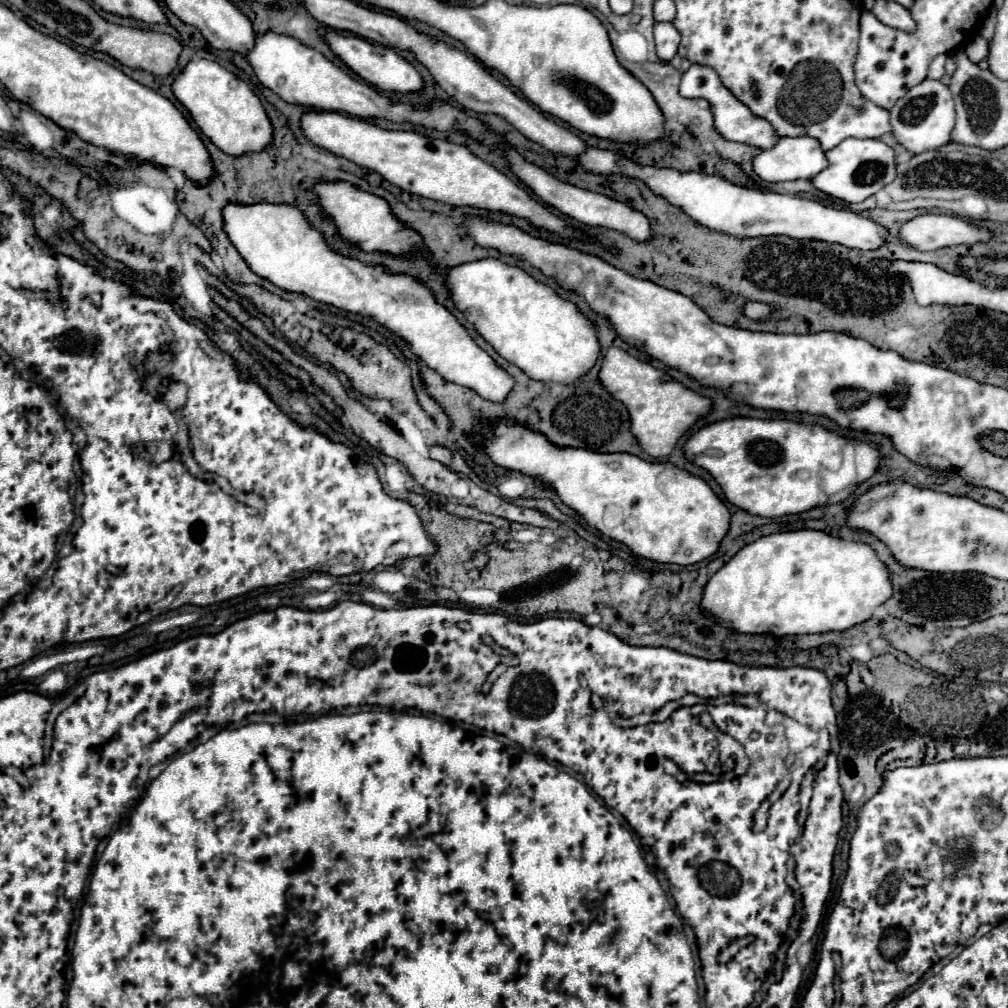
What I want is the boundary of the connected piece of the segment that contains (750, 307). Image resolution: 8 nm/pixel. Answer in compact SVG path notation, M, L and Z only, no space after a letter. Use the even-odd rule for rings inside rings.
M748 302L748 304L744 306L744 312L746 312L746 316L750 316L750 318L754 318L754 320L758 320L758 318L768 318L768 314L772 312L772 306L768 306L768 304L758 304L758 302Z

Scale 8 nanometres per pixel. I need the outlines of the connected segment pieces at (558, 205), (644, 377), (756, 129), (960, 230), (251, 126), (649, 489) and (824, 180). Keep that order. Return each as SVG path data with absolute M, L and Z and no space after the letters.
M510 150L508 154L508 160L510 160L510 166L512 170L518 174L518 178L550 208L556 208L558 212L578 220L580 224L586 224L586 226L604 226L604 228L610 228L610 230L616 230L636 242L648 242L652 240L652 228L648 224L648 218L638 212L636 208L620 202L620 200L612 200L604 194L596 194L596 192L590 192L590 190L582 190L582 188L576 188L576 186L570 186L570 184L564 184L560 180L556 180L554 176L550 176L548 172L544 172L542 168L534 166L534 164L528 164L522 160L522 156L514 150Z
M608 348L602 368L598 372L600 384L610 396L620 400L630 414L630 428L636 436L640 448L652 458L664 458L672 452L678 438L688 432L688 428L696 422L698 416L708 414L710 400L698 396L696 392L684 388L678 382L666 382L664 374L654 366L636 360L622 348Z
M692 64L684 74L682 74L682 82L680 82L680 94L684 98L704 98L710 102L712 114L714 114L714 128L716 132L720 132L720 136L724 136L726 140L732 142L742 142L742 144L750 144L756 148L770 148L778 142L778 138L772 132L772 126L764 120L754 116L742 102L738 102L720 82L718 74L712 68L700 66L700 64Z
M922 214L900 226L898 238L902 244L908 244L916 250L938 250L944 246L956 244L976 244L990 238L988 230L974 228L958 216L942 214Z
M190 60L184 72L172 84L174 96L190 112L196 126L208 136L222 152L230 156L244 156L244 152L260 152L272 140L272 122L260 98L250 86L210 60Z
M508 418L480 420L476 432L466 432L466 438L474 446L480 446L496 466L532 476L542 486L552 488L556 496L574 512L578 512L592 528L616 542L626 544L636 556L680 566L696 564L712 556L718 550L722 536L728 532L730 512L722 500L702 478L692 476L674 464L646 462L626 452L602 454L588 452L586 448L556 448L556 444L548 444L548 438L540 436L540 432L532 432L532 428L518 422L512 424Z
M848 138L840 142L836 148L826 152L828 156L828 168L824 172L816 174L812 178L814 188L820 192L844 200L848 204L852 202L862 202L868 196L876 194L880 188L890 184L896 178L896 164L894 164L894 150L886 146L880 140L858 140L858 138Z

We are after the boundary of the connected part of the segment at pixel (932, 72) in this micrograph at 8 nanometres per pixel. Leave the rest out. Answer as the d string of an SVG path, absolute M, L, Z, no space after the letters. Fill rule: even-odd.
M940 54L936 56L932 62L930 62L930 70L928 70L928 78L934 78L934 80L940 80L944 76L944 62L946 62L946 54Z

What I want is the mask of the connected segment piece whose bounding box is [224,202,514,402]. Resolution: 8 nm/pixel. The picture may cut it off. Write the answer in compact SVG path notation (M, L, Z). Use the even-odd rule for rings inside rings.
M266 202L252 206L228 204L224 208L224 230L252 272L268 278L274 286L376 320L406 340L410 350L444 380L468 386L486 400L502 402L510 392L514 380L476 346L464 326L434 300L424 284L412 276L392 276L382 266L364 266L332 252L320 242L318 232L306 224L298 208ZM292 236L302 236L302 240L292 240Z

